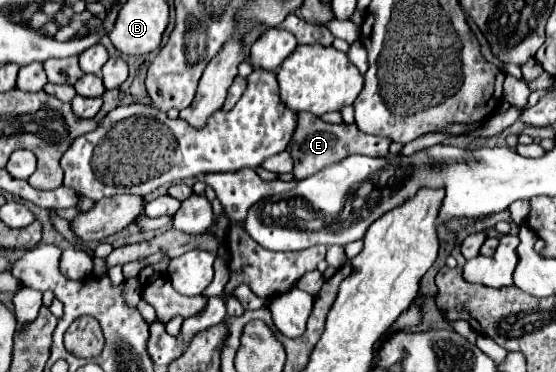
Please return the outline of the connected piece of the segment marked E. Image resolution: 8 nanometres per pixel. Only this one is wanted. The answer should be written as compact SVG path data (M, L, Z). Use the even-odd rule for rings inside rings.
M300 112L298 114L298 128L296 128L296 134L294 134L294 138L292 138L290 146L288 146L288 152L294 158L294 176L298 180L302 180L302 178L308 178L308 176L316 174L324 166L336 164L336 162L344 160L346 156L352 156L352 154L386 156L388 146L390 146L388 138L368 136L368 134L360 132L356 124L344 124L344 122L342 124L326 124L314 114Z

